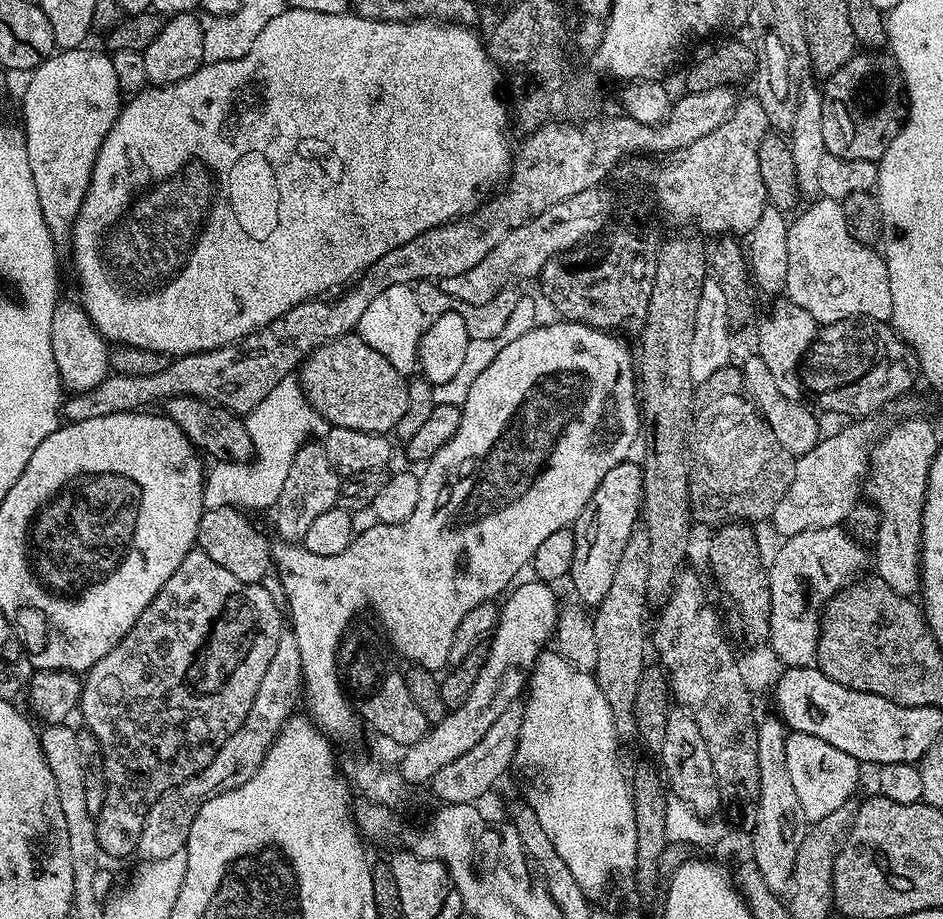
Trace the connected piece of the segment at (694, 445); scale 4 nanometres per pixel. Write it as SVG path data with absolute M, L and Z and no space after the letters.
M729 366L718 370L718 374L714 374L704 384L699 385L696 389L696 404L692 407L692 431L690 433L690 463L692 465L692 481L690 482L690 490L688 491L692 511L695 519L700 520L704 524L708 524L711 520L715 522L724 522L731 518L736 522L757 522L756 520L767 521L770 516L770 509L778 506L778 502L782 502L782 494L786 494L786 490L790 490L790 482L794 482L794 474L796 473L797 457L789 454L786 446L782 446L782 442L778 442L778 438L774 438L774 430L770 430L770 426L761 416L760 411L752 403L751 399L746 395L744 390L744 374L739 367Z

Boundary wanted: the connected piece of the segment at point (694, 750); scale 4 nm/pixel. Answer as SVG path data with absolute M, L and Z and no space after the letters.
M679 706L673 707L668 713L666 738L658 750L658 756L661 764L659 767L671 795L686 802L686 806L697 816L715 817L715 812L722 805L722 797L720 784L714 774L714 762L710 762L710 750L706 750L706 738L702 738L698 722L694 722L694 718L690 718L690 714Z

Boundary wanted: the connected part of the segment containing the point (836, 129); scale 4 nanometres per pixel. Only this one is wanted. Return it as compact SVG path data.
M864 50L827 77L825 84L828 85L822 88L822 131L827 155L879 161L906 119L906 93L900 67L883 51Z

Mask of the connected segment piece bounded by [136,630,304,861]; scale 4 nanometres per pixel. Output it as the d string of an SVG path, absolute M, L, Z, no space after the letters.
M290 630L281 631L278 647L270 657L270 666L262 683L258 686L258 694L254 694L254 706L250 706L250 714L246 714L246 722L230 734L228 741L214 754L214 758L198 774L194 774L186 782L166 790L154 806L146 814L146 822L142 826L142 834L136 840L136 852L139 859L164 859L170 854L184 849L188 842L190 826L194 826L194 818L198 818L198 810L211 796L219 796L225 789L237 788L247 782L256 773L276 736L284 728L285 721L293 715L292 708L302 696L302 654L298 651L298 638Z

